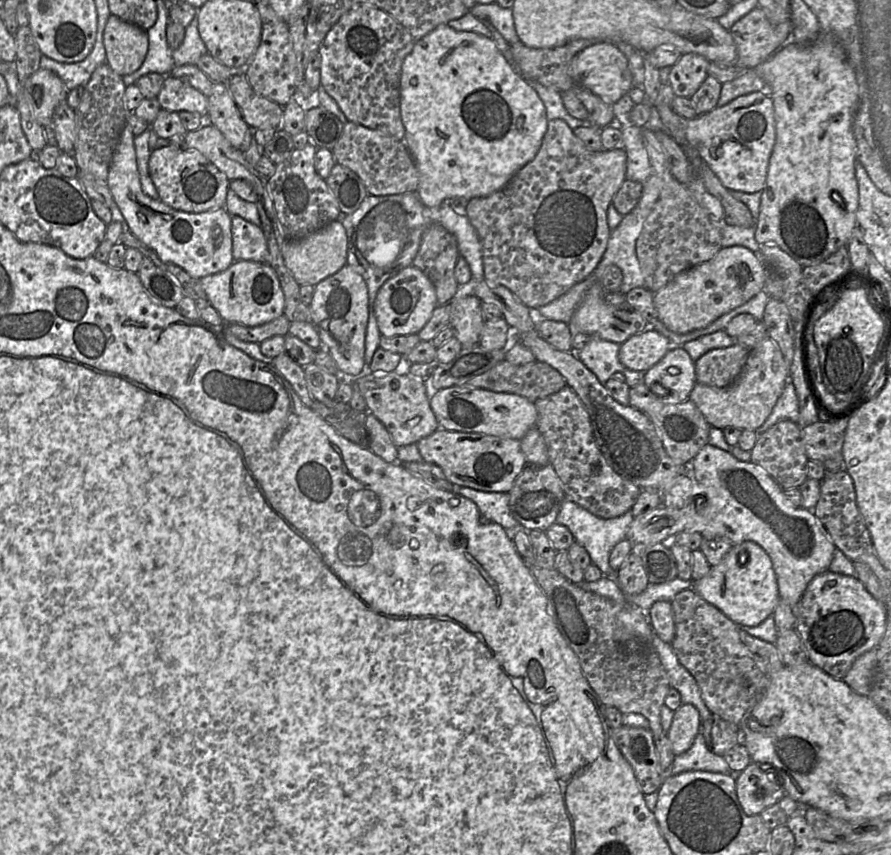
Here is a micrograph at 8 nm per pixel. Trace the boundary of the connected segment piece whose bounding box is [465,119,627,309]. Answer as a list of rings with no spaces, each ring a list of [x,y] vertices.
[[[561,119],[548,121],[547,131],[543,137],[540,149],[533,160],[524,165],[500,190],[485,197],[475,197],[468,200],[465,208],[466,216],[475,228],[482,246],[484,280],[491,287],[498,285],[508,288],[526,307],[537,309],[544,306],[575,284],[585,280],[595,270],[601,261],[608,244],[611,230],[607,222],[607,211],[613,197],[626,179],[627,155],[622,147],[612,150],[592,151],[578,139],[573,130]]]

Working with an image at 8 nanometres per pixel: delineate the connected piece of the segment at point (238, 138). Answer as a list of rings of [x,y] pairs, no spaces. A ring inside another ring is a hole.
[[[214,83],[213,92],[207,99],[206,122],[215,126],[233,147],[245,150],[253,129],[243,121],[226,83]]]

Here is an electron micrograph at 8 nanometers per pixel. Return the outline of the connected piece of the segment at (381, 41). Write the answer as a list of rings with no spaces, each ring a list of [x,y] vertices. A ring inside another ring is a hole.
[[[360,6],[341,16],[318,49],[321,57],[320,86],[332,97],[346,119],[403,141],[405,129],[400,115],[402,65],[415,45],[409,31],[392,16],[374,6]]]

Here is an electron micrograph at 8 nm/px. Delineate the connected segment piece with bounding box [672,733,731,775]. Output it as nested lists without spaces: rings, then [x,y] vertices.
[[[701,733],[696,735],[692,746],[686,752],[676,755],[674,758],[673,775],[690,770],[723,774],[730,774],[731,771],[728,763],[722,756],[709,750]]]

